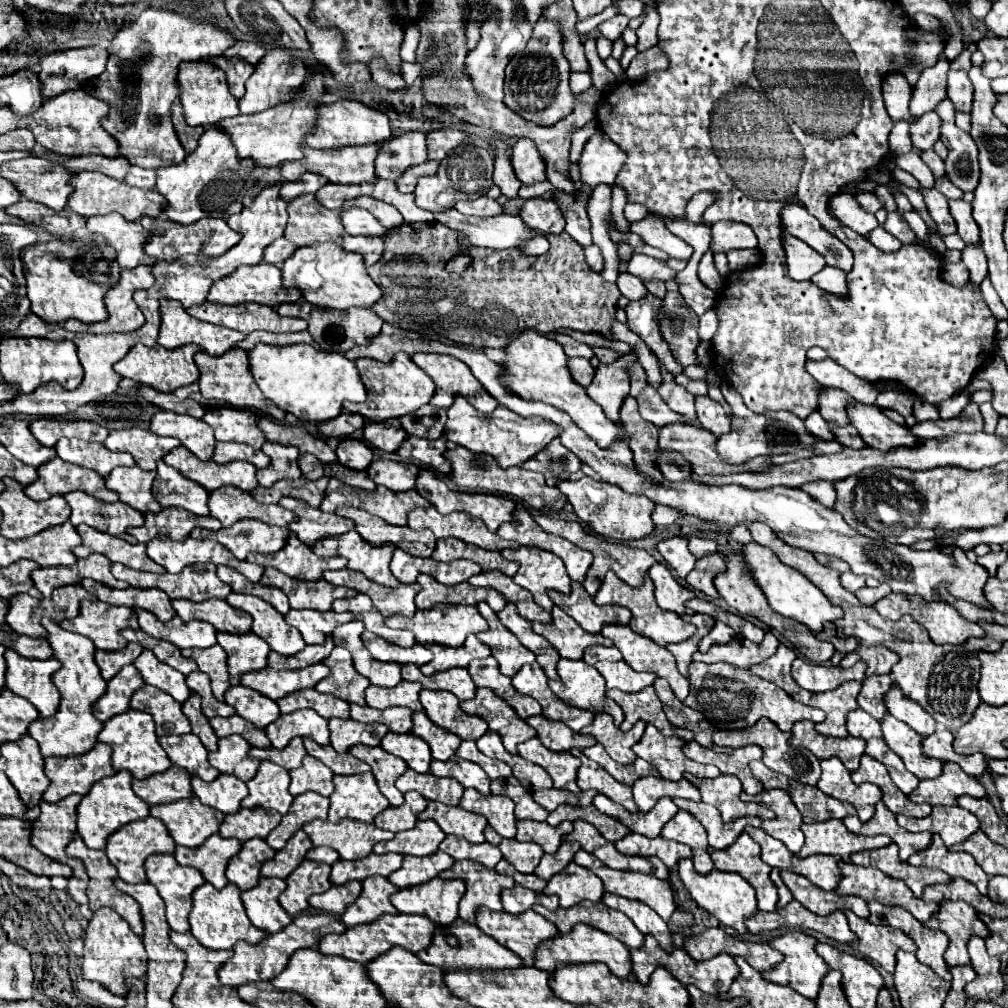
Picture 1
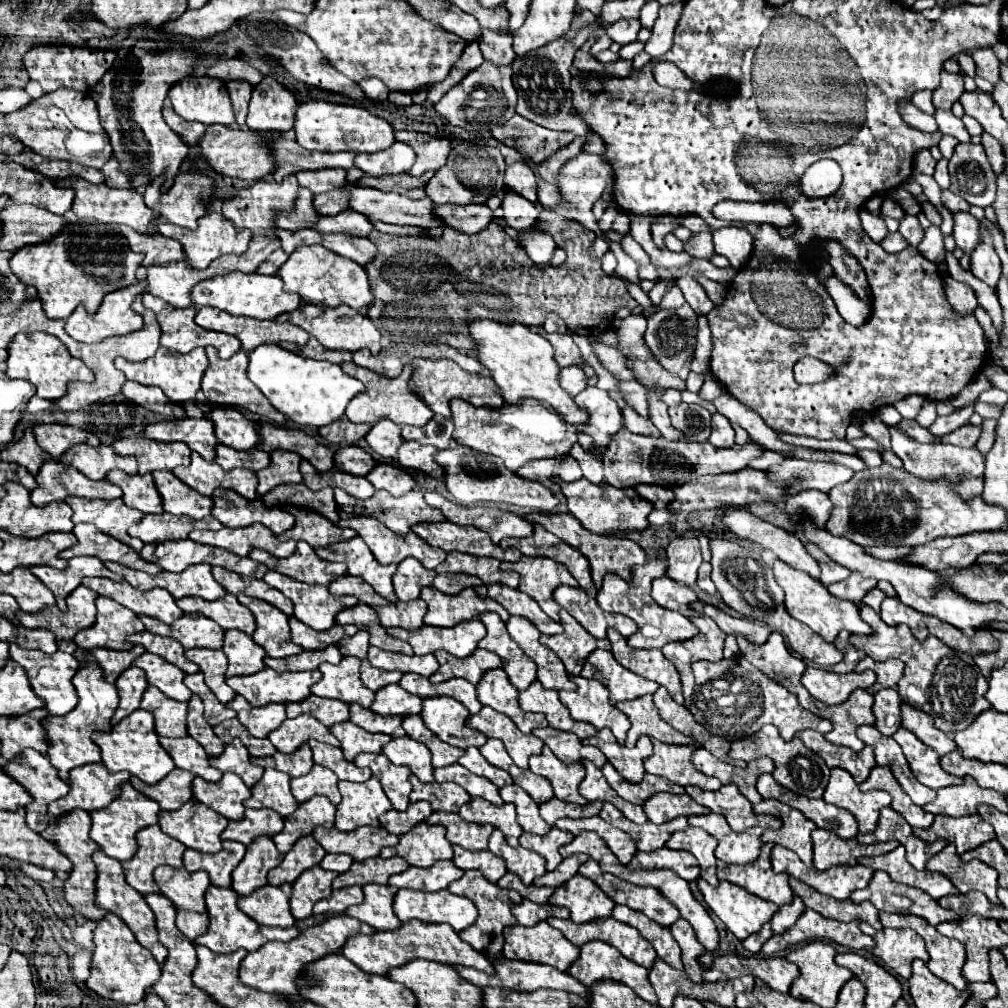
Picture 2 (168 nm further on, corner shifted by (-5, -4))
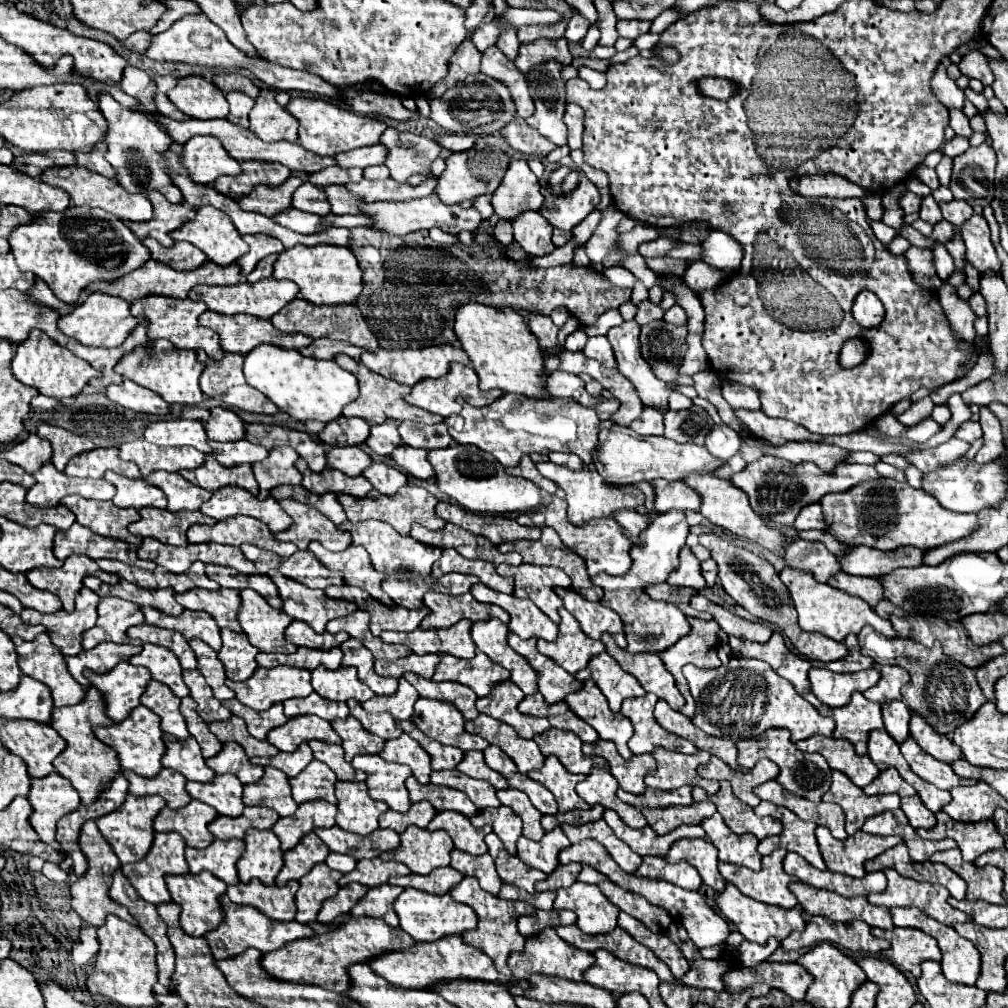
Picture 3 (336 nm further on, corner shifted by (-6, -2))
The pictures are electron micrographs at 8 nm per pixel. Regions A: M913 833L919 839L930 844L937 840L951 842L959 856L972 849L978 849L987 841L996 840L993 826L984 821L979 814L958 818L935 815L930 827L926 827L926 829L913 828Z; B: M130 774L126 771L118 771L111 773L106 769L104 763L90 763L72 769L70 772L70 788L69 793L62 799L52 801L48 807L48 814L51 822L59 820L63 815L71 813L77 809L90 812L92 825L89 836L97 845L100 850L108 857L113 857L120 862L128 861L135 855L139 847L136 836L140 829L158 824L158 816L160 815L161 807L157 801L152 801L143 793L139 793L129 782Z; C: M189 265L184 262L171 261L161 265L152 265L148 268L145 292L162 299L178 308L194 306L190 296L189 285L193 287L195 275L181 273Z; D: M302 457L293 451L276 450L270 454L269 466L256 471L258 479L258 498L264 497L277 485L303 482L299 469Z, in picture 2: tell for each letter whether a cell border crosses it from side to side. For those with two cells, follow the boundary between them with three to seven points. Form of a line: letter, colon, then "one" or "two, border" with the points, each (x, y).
A: one
B: two, border (128, 782), (125, 782), (120, 787), (120, 792), (112, 800), (111, 804), (90, 812)
C: one
D: one

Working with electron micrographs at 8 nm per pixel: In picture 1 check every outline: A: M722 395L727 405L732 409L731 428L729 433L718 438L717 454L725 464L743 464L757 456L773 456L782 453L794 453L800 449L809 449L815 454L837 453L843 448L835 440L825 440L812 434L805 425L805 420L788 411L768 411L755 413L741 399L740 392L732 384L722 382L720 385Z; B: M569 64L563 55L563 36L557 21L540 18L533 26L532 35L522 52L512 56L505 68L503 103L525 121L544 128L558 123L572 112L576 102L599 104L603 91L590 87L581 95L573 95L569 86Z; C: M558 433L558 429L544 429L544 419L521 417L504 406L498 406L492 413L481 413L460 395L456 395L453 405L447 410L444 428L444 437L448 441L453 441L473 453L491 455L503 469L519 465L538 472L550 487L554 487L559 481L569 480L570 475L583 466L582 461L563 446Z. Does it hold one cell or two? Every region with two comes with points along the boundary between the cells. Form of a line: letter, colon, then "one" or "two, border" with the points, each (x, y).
A: one
B: one
C: two, border (558, 438), (555, 437), (541, 451), (520, 465)

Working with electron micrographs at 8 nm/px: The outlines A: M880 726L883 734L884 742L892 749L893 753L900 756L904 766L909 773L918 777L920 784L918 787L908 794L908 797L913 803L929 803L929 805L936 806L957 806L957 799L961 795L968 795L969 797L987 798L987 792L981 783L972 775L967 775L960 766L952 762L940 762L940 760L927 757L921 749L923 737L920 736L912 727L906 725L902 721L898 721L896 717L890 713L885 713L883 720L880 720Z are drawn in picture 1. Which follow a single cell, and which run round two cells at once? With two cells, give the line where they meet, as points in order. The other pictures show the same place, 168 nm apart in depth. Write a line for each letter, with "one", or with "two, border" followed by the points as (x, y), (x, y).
A: two, border (943, 762), (942, 770), (937, 776), (921, 780)

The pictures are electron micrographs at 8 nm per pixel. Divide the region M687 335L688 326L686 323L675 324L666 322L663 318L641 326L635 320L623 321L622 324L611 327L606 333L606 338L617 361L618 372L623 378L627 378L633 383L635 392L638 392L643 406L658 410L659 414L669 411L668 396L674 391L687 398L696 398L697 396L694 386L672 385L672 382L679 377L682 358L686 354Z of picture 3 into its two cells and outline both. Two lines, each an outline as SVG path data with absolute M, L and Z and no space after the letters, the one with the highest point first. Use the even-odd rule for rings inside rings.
M660 318L641 325L639 342L642 357L661 381L672 383L679 377L682 358L687 350L687 335L686 323L675 324Z
M635 320L623 321L622 324L611 327L608 333L606 333L606 338L615 355L618 372L623 378L627 378L633 383L635 392L638 392L638 396L641 399L643 406L658 410L659 414L665 414L669 411L668 396L670 393L677 391L687 398L696 398L697 391L694 390L694 386L683 387L679 386L679 384L672 385L672 383L658 379L657 375L654 374L653 367L651 367L651 365L642 357L641 343L639 342L640 332L641 326Z

